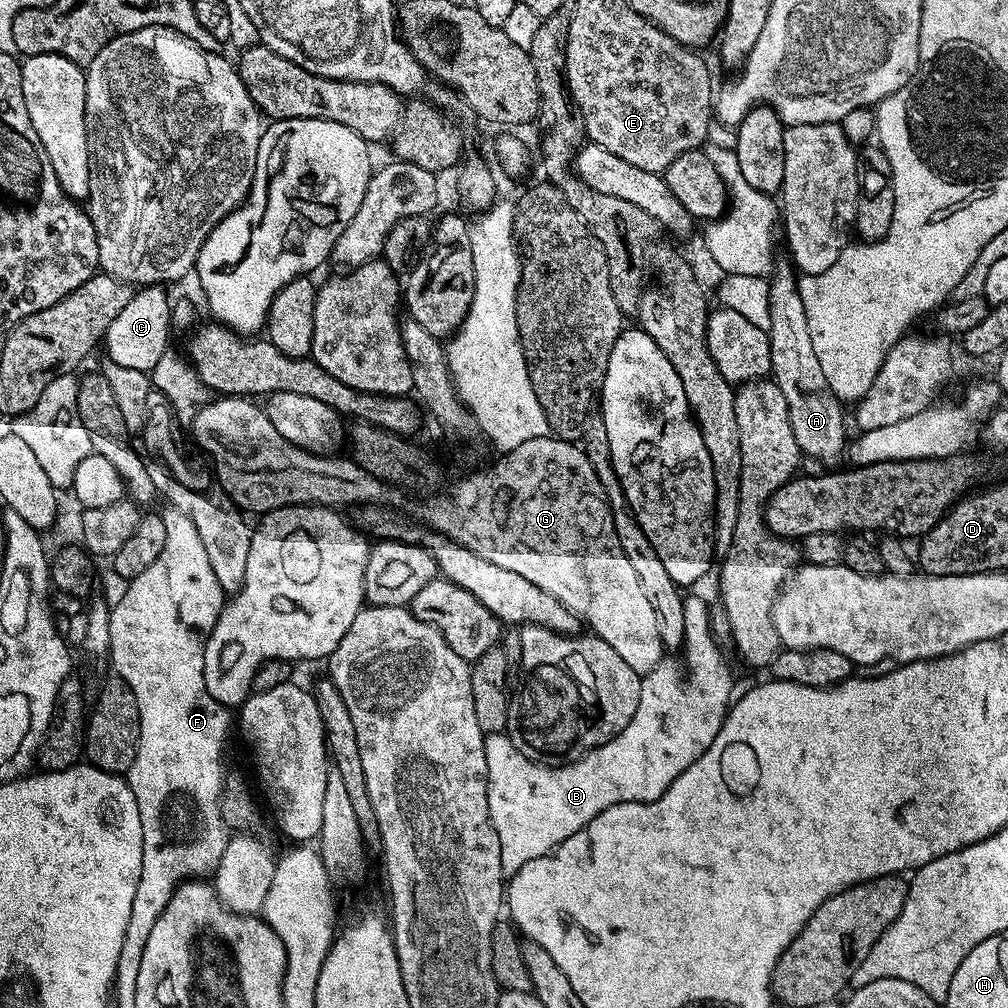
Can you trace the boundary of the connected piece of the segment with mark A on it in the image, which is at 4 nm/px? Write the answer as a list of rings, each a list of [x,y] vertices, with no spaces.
[[[787,259],[784,260],[775,261],[768,280],[770,322],[766,331],[772,363],[770,376],[786,397],[791,429],[801,453],[831,464],[845,455],[848,445],[843,405],[830,390],[826,374],[822,374],[822,365],[818,363],[818,354],[814,354],[814,342],[810,342],[810,330],[806,326],[806,306],[802,306],[798,273]]]

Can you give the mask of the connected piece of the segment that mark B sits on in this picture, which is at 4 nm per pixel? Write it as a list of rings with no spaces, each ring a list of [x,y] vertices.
[[[684,596],[682,618],[685,619],[684,668],[688,671],[688,680],[684,680],[684,672],[676,664],[662,662],[640,682],[640,701],[638,710],[634,710],[634,718],[619,732],[614,739],[598,746],[593,752],[586,752],[579,760],[571,764],[549,766],[535,764],[528,760],[510,742],[504,732],[489,732],[484,738],[486,750],[486,770],[488,771],[488,809],[494,830],[498,834],[498,846],[502,846],[502,870],[505,877],[511,878],[526,862],[534,858],[542,858],[553,852],[570,834],[578,834],[578,830],[586,827],[594,817],[602,814],[602,810],[610,810],[610,806],[618,806],[626,802],[642,802],[648,804],[657,800],[714,742],[718,730],[722,730],[722,722],[728,716],[728,709],[733,703],[732,674],[724,665],[724,658],[719,648],[712,644],[712,630],[708,626],[708,604],[700,596]]]

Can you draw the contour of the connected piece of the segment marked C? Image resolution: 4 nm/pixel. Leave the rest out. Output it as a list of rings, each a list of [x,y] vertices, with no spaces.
[[[145,285],[132,295],[125,309],[114,318],[107,330],[104,347],[107,359],[116,365],[139,372],[151,372],[168,351],[168,336],[172,334],[171,299],[161,285]]]

